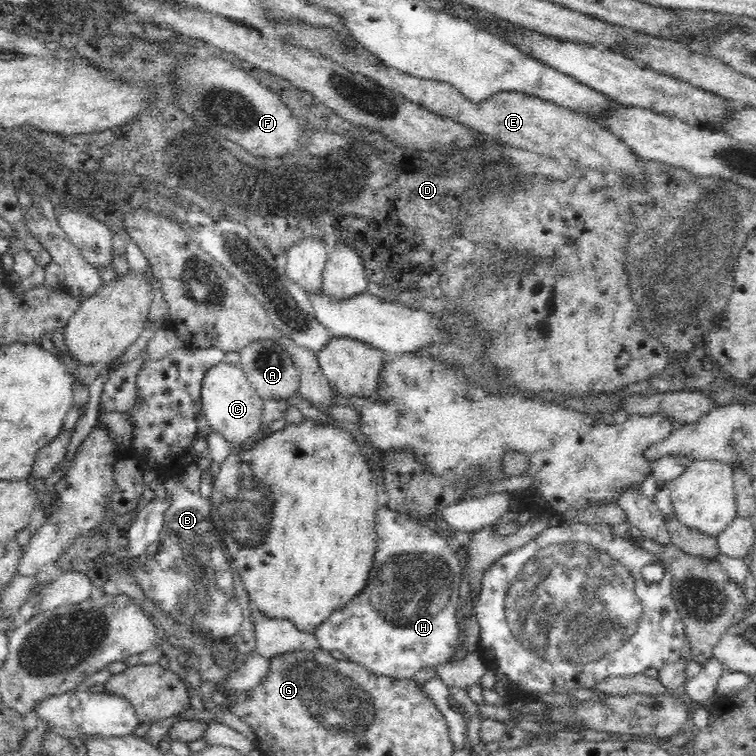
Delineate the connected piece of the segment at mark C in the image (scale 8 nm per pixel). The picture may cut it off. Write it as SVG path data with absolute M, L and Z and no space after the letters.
M220 362L206 370L202 377L202 412L212 429L222 433L234 449L254 442L262 434L261 408L263 399L251 386L248 377L239 365Z

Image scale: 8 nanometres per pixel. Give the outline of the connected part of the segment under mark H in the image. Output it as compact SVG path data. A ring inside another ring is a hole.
M381 507L378 510L375 522L375 531L377 536L377 545L374 549L374 558L370 567L365 587L360 590L346 606L334 609L326 620L323 620L318 626L313 628L311 635L318 641L318 644L327 651L340 650L346 658L353 663L362 665L366 670L378 676L387 676L394 679L414 679L415 672L422 667L438 666L452 660L455 644L457 641L459 626L455 612L459 605L459 591L461 580L464 575L464 567L460 551L453 544L438 532L433 525L418 523L403 514L394 514L391 510Z

